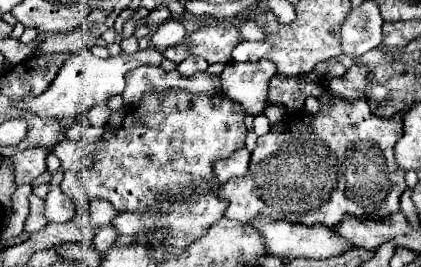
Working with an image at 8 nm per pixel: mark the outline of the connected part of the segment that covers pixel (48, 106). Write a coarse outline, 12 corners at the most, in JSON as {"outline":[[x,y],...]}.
{"outline":[[154,47],[98,59],[70,55],[40,97],[20,107],[78,117],[124,93],[128,71],[158,67]]}

